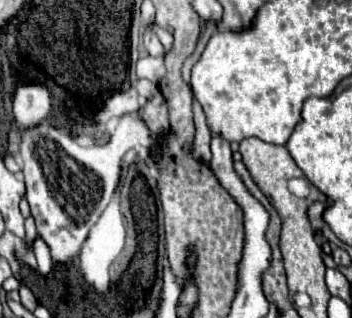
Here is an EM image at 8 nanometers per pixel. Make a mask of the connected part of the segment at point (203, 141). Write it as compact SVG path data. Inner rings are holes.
M194 100L194 124L196 124L196 138L194 138L194 146L192 146L192 152L194 152L194 158L200 160L200 162L208 162L210 160L210 140L212 140L212 134L206 126L206 118L204 118L204 112L202 108L198 106L198 102Z

